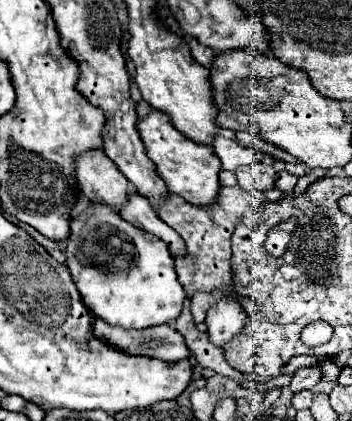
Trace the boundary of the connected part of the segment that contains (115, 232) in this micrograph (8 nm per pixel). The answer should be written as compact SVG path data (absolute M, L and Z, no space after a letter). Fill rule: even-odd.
M90 204L70 226L70 238L66 242L66 266L72 274L72 280L82 296L82 302L90 312L104 320L110 326L120 326L128 330L142 330L160 324L172 324L184 304L184 288L178 282L174 270L174 258L162 240L154 240L154 236L146 236L146 232L138 232L132 224L126 224L118 212L110 212L104 204Z

